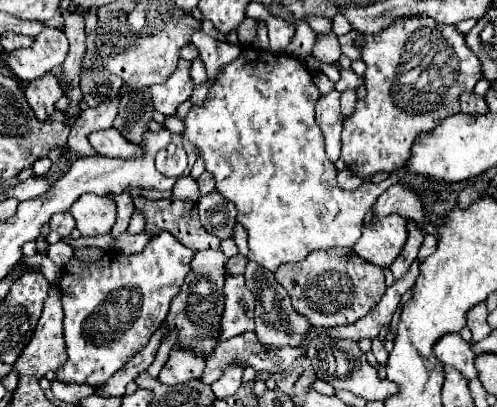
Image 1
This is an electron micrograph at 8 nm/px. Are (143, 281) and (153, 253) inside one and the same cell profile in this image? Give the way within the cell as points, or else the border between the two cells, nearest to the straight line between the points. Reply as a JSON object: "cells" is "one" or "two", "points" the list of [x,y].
{"cells":"one","points":[[148,267]]}

